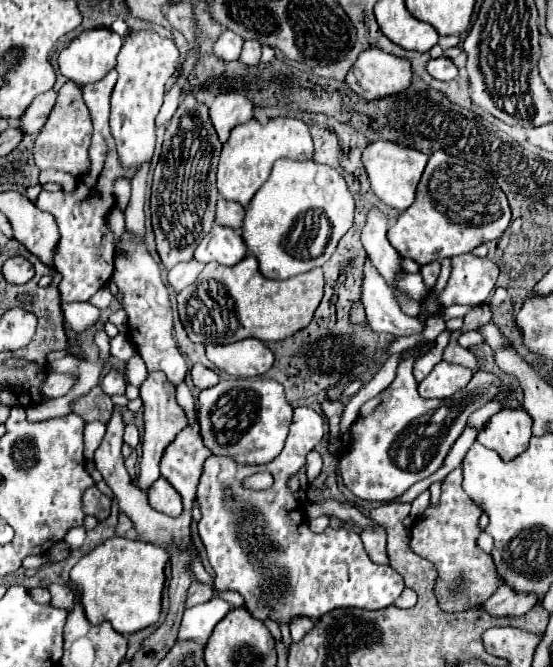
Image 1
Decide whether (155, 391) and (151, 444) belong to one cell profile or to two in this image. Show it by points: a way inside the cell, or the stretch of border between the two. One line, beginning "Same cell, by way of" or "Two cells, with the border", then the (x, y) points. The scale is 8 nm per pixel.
Same cell, by way of (154, 418)

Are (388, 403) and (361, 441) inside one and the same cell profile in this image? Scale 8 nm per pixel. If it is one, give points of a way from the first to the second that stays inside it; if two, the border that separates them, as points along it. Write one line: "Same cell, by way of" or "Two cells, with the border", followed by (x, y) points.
Same cell, by way of (371, 422)

